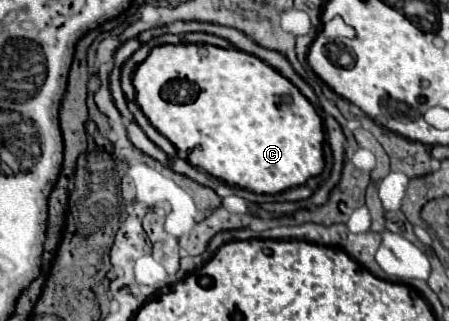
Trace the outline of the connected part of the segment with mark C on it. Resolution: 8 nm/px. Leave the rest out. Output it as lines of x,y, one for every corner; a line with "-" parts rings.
163,44
163,46
155,46
149,52
149,56
137,66
137,70
133,74
133,86
137,90
137,102
139,102
141,110
145,112
149,122
167,140
173,142
177,152
181,156
185,156
189,160
189,164
193,164
195,168
203,168
211,176
215,176
215,178
219,178
231,186
239,186
239,188
259,192
259,194
277,194
277,192
289,190
293,186
305,184
307,178
317,176
323,170
323,122
321,122
317,110
285,76
281,76
275,68
271,68
267,62
259,60
253,54
247,54
247,52
241,52
235,48
227,50
227,48
219,48
219,46
211,46
211,44

